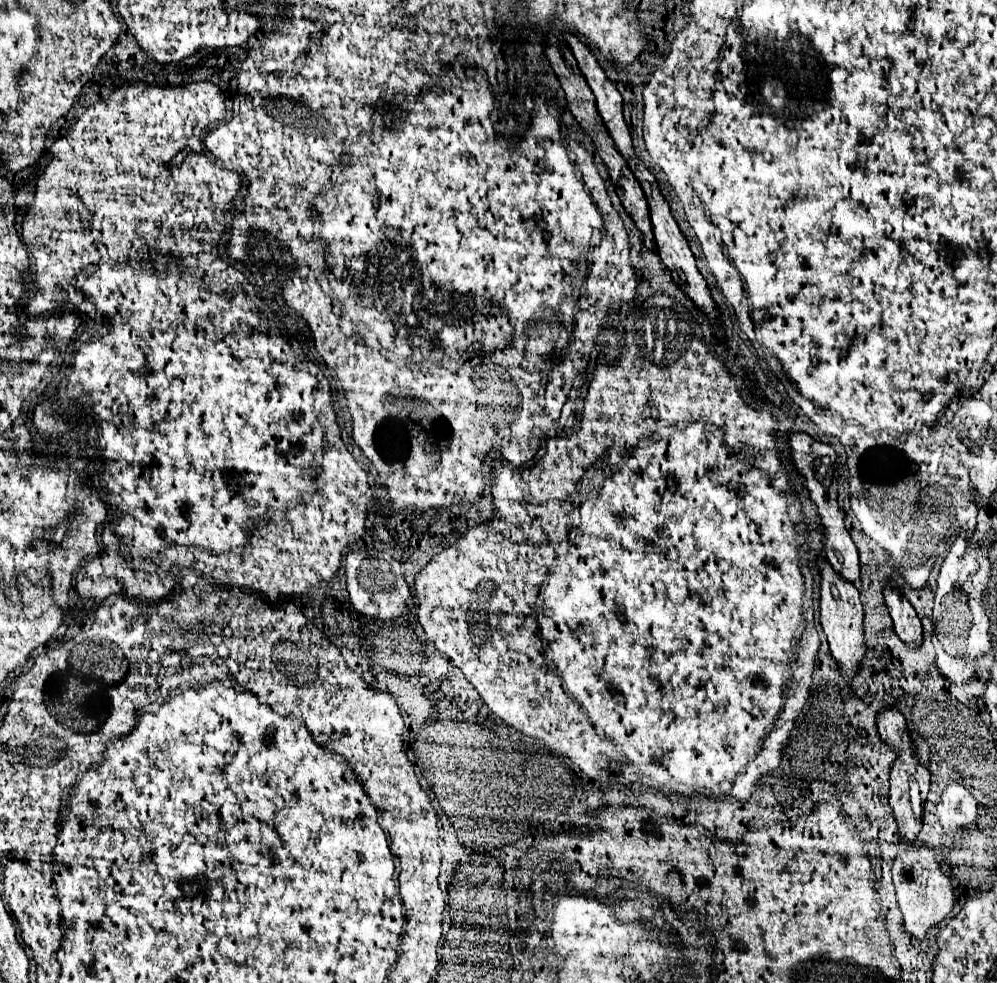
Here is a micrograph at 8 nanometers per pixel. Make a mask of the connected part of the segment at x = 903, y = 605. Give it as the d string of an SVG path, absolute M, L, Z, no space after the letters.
M887 586L885 588L885 604L889 608L889 614L893 618L895 634L901 638L903 644L909 646L921 646L923 644L923 630L917 612L909 604L907 598L903 598L901 590Z

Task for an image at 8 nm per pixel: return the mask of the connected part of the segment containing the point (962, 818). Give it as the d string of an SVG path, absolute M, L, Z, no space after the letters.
M951 782L937 804L937 816L945 832L959 832L977 818L977 802L959 782Z

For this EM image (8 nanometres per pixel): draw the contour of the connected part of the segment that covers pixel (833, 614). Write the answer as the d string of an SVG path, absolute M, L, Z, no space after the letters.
M817 556L817 566L819 566L819 574L821 574L821 600L819 600L821 612L829 612L827 616L821 618L821 626L829 640L833 658L839 662L843 676L849 680L859 670L859 662L865 654L863 628L861 628L863 626L863 606L859 600L859 590L851 582L847 582L841 574L837 574L831 568L831 564L825 562L823 556Z

